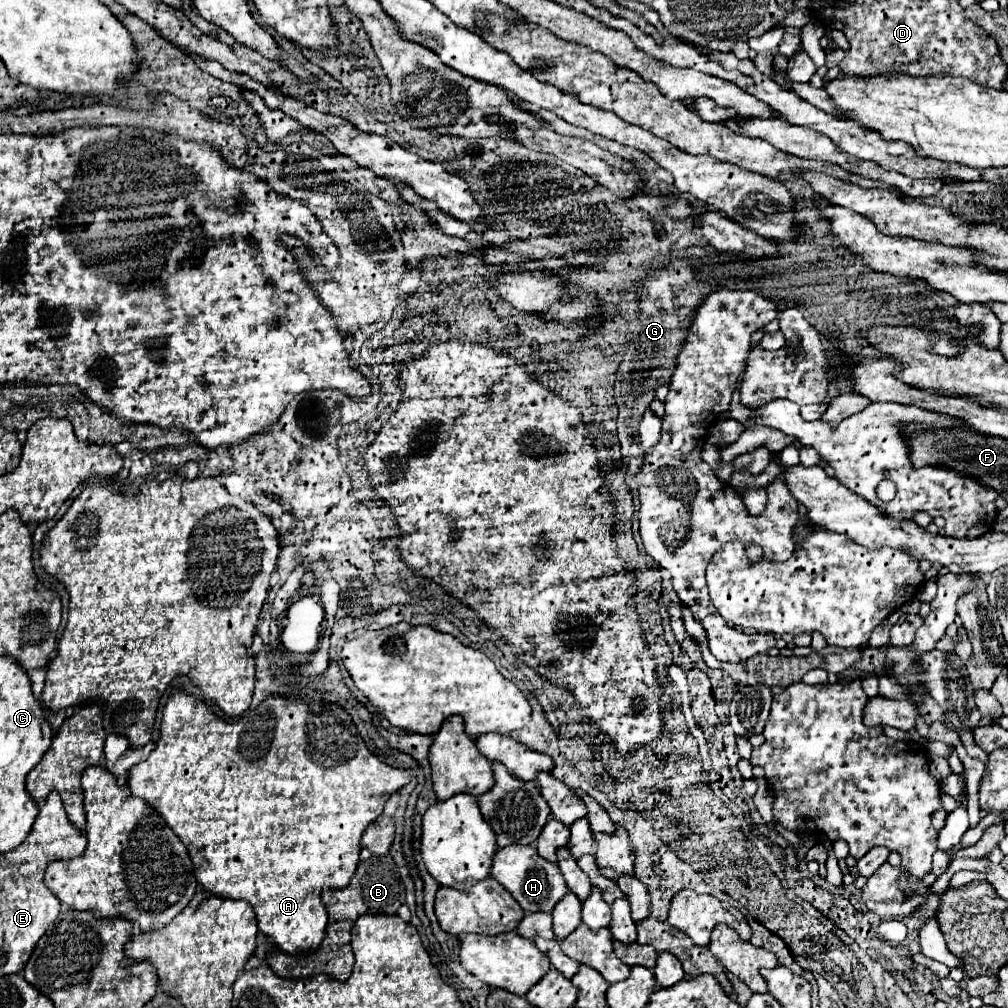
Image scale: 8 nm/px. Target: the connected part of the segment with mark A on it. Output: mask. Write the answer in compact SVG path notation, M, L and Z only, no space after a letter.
M175 691L163 709L159 741L157 741L155 749L151 751L151 755L129 771L127 787L131 789L133 797L145 799L159 813L159 817L163 817L163 821L173 829L173 833L183 841L183 845L189 849L189 857L193 861L197 881L203 885L203 889L217 897L249 901L257 915L259 931L263 935L271 937L281 951L293 955L299 951L315 951L321 945L321 941L325 937L325 925L327 925L327 911L325 911L325 905L321 903L323 889L329 889L329 887L341 889L349 883L349 879L353 877L357 863L359 863L361 833L365 831L367 825L371 825L377 819L377 815L381 815L385 801L393 793L397 793L403 785L407 785L409 781L411 781L411 777L403 769L395 769L395 767L381 763L365 747L363 739L359 737L355 725L349 719L349 715L339 705L269 697L265 703L243 713L237 719L223 719L223 717L211 713L207 709L205 701L189 697L183 691Z

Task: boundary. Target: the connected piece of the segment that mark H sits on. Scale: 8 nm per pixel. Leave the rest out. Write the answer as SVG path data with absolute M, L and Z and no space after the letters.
M511 845L511 847L499 849L497 857L493 857L491 877L497 879L513 895L513 899L523 907L525 913L551 911L559 903L559 899L569 891L561 877L559 867L551 861L541 859L533 845L525 845L525 847Z

